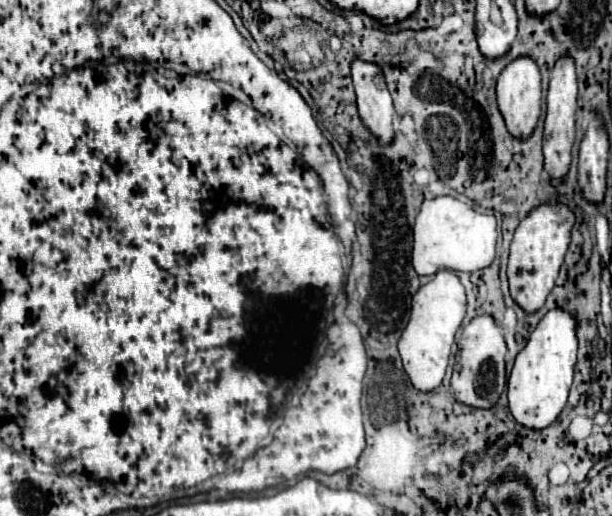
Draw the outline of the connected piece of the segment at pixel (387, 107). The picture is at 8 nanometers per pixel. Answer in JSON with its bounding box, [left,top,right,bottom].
[351,59,395,143]

